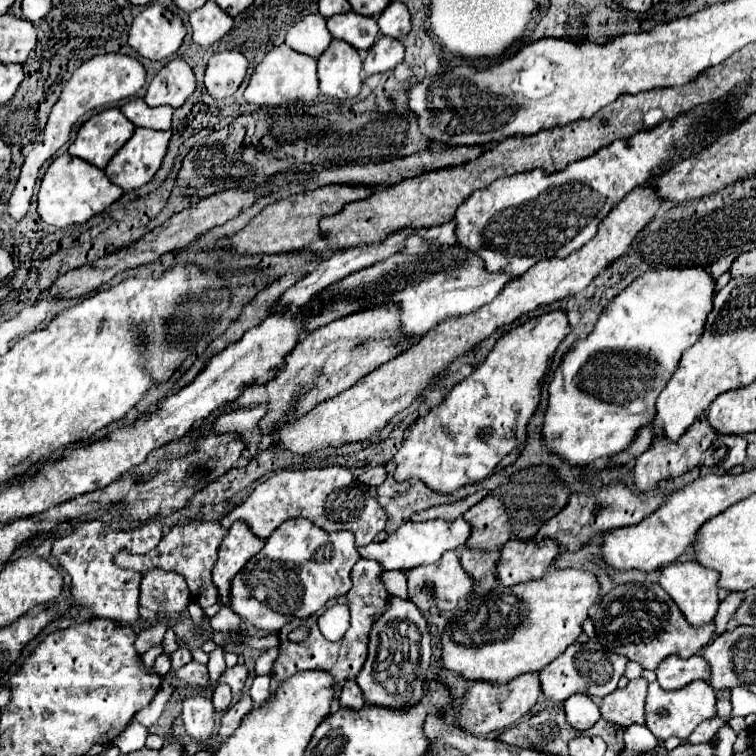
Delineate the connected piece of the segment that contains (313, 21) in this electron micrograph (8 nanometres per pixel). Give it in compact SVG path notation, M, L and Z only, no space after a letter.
M308 14L294 28L290 28L286 36L286 44L302 54L318 58L328 44L332 42L332 34L326 28L326 18L320 14Z

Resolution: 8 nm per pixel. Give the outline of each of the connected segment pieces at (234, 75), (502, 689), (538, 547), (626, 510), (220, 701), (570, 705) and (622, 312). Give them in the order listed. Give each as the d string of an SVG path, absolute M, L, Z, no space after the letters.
M236 50L218 52L208 60L206 66L206 76L204 76L206 90L214 98L224 100L238 90L246 70L248 70L248 60L244 54Z
M522 674L520 678L506 684L476 682L468 690L468 696L458 712L458 722L466 732L472 734L488 734L494 730L502 730L516 724L522 716L526 716L540 696L542 696L542 686L538 674Z
M548 540L542 544L530 542L508 542L500 558L496 562L496 580L502 586L514 586L528 580L538 580L544 576L546 568L554 562L558 556L556 542Z
M610 484L604 486L602 490L594 492L592 496L586 494L572 494L570 502L566 504L566 508L562 512L558 512L552 520L548 520L538 534L534 536L536 542L542 542L546 538L552 538L558 542L560 548L566 548L570 552L580 550L584 544L588 544L588 540L594 534L602 534L606 530L616 530L616 528L626 528L626 526L636 526L640 524L646 516L650 516L660 504L664 502L664 498L660 496L636 496L632 494L624 484Z
M218 684L214 694L212 694L212 702L216 710L226 710L232 702L232 690L228 688L228 684Z
M574 694L564 702L564 712L566 712L566 720L572 728L576 730L588 730L592 728L598 718L600 718L600 708L598 704L584 696L584 694Z
M674 268L646 272L626 286L602 312L594 330L586 340L576 340L556 370L548 392L548 408L544 414L542 440L544 446L560 460L574 468L590 466L598 458L606 458L624 450L642 426L656 416L656 398L664 390L668 378L676 370L680 354L696 344L704 318L712 308L714 280L702 268Z

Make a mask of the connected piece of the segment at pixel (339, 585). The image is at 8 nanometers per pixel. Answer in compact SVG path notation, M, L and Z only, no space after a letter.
M304 518L282 522L258 552L232 580L230 606L254 628L278 632L292 618L308 618L328 600L350 590L350 570L360 560L352 532L324 532Z

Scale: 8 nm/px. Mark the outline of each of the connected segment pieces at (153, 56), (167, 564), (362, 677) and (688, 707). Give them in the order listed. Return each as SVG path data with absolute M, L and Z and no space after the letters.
M150 4L138 14L130 26L128 44L148 60L166 60L172 56L186 36L182 18L160 4Z
M188 520L186 524L176 524L170 528L168 534L162 536L158 546L146 554L128 554L128 550L120 550L114 556L114 564L126 570L150 570L150 568L164 568L180 572L186 578L190 596L194 602L200 604L200 608L208 608L218 602L218 590L212 584L210 572L216 562L216 552L224 536L228 534L228 528L224 528L218 520Z
M390 596L386 612L374 622L368 634L368 658L356 676L358 686L364 692L366 704L378 704L388 708L404 708L418 702L426 682L426 670L430 664L430 632L428 622L414 602Z
M694 680L680 690L662 690L658 682L652 682L648 686L646 726L658 738L666 740L670 736L676 736L680 740L686 740L704 720L712 716L716 716L716 696L712 686L708 686L704 680Z

